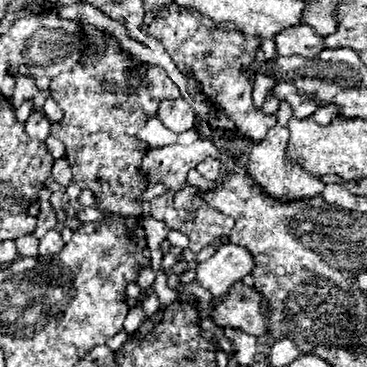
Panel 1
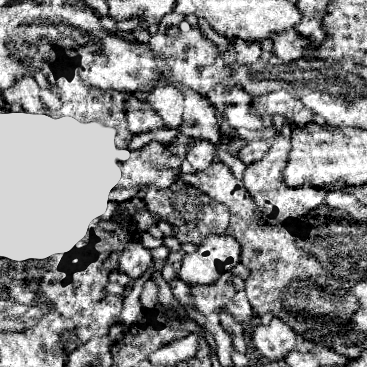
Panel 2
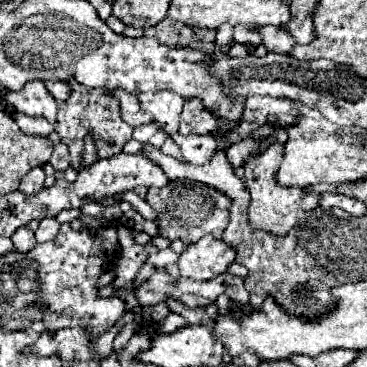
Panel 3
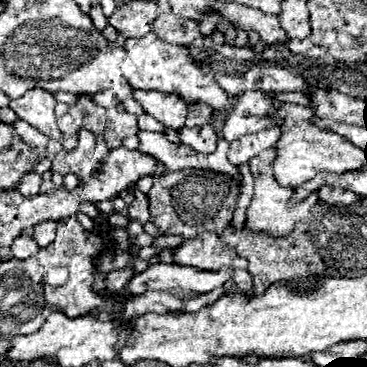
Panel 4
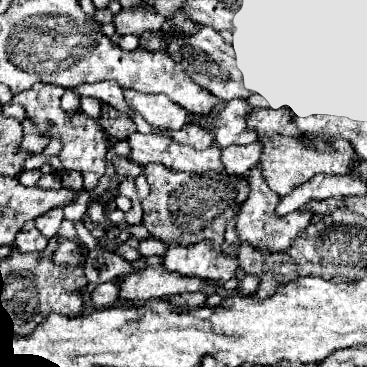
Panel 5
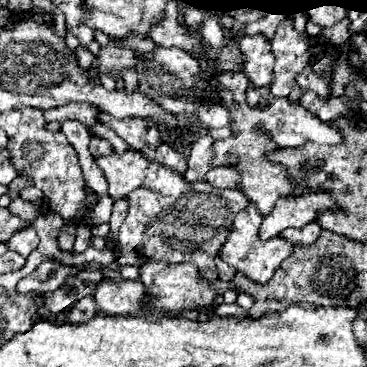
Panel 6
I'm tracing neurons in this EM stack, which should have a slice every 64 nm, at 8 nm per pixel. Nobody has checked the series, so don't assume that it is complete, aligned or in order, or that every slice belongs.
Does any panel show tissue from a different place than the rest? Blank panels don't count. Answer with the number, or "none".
none

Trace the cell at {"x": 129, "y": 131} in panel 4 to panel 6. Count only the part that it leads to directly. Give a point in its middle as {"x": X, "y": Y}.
{"x": 99, "y": 147}

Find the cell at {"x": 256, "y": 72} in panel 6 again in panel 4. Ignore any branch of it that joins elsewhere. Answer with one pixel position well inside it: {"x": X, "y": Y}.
{"x": 297, "y": 17}

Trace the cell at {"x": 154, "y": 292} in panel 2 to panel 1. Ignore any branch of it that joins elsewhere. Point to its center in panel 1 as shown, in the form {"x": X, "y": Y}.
{"x": 151, "y": 305}

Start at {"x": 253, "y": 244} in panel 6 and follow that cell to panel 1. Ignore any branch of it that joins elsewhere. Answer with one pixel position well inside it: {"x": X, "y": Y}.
{"x": 267, "y": 162}

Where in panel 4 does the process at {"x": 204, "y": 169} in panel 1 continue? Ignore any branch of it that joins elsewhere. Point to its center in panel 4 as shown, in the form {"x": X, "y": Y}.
{"x": 204, "y": 139}

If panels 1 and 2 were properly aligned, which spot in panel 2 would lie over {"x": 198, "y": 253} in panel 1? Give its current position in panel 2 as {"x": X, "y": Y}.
{"x": 191, "y": 245}

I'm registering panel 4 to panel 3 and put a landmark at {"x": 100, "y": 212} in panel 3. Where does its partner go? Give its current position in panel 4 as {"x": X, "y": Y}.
{"x": 104, "y": 205}

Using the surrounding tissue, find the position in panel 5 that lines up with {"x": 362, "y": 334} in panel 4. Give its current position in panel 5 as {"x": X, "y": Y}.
{"x": 358, "y": 341}

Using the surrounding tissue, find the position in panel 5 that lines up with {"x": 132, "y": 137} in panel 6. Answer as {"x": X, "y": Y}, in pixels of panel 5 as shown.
{"x": 153, "y": 108}

